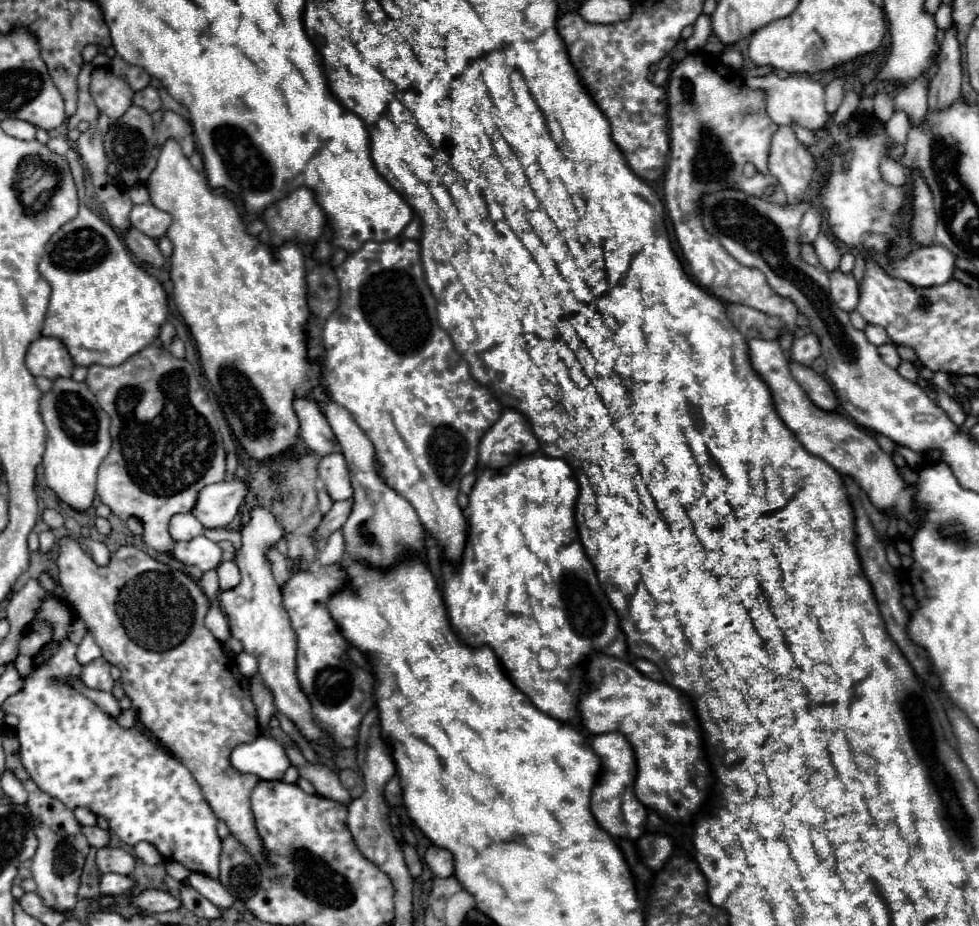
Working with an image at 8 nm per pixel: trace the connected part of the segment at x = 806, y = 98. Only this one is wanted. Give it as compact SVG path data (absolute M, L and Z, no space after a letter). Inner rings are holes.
M767 74L767 76L747 78L745 84L753 90L765 92L765 110L775 124L797 122L799 126L803 126L807 130L819 130L827 122L829 114L825 112L825 88L821 82L811 80L809 76L791 74L787 78L779 78L777 74Z

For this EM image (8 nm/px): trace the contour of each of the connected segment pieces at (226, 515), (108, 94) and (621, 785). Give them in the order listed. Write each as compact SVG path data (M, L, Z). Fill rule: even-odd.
M243 482L209 484L199 492L191 514L205 528L229 526L229 522L237 516L239 508L243 506L245 494L247 486Z
M95 68L93 70L89 92L91 92L99 112L105 112L113 120L117 120L125 114L125 110L131 106L133 94L135 94L109 68Z
M609 732L609 734L597 734L591 742L595 754L601 758L601 774L599 780L593 788L591 794L591 812L597 818L597 822L615 838L629 838L637 840L643 834L645 828L645 818L647 818L647 808L637 800L633 782L637 774L637 764L635 764L635 754L627 738L619 732Z

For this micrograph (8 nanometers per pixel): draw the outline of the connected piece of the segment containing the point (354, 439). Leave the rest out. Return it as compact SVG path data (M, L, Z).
M317 384L309 394L319 408L325 412L325 418L341 446L341 454L345 456L349 468L349 480L353 486L353 508L343 524L345 536L345 558L347 560L365 560L373 566L389 568L399 560L399 556L407 550L413 550L417 556L425 556L423 552L423 536L425 530L419 522L417 512L413 506L393 492L385 478L381 476L381 466L377 464L373 444L369 444L369 436L357 424L353 424L353 416L345 412L345 408L337 408L337 404L325 404L325 392L321 392L321 384Z

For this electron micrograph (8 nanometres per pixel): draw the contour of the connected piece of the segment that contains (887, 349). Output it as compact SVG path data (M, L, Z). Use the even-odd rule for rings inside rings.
M883 344L883 346L879 346L879 354L881 354L881 358L885 360L885 364L889 364L891 368L897 368L897 366L901 364L901 358L899 358L899 354L897 354L897 350L895 350L893 344Z

